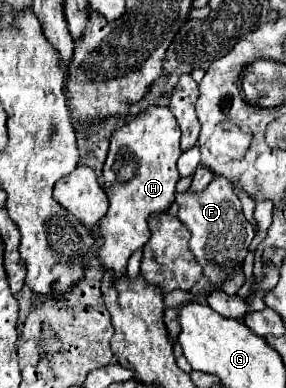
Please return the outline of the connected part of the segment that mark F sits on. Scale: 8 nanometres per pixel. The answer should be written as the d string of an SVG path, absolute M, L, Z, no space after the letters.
M215 176L203 191L183 191L175 195L179 205L179 219L189 227L191 241L189 247L203 267L205 277L211 285L225 283L233 269L243 265L247 249L253 239L253 225L245 219L241 211L241 201L235 195L229 181L224 176Z

